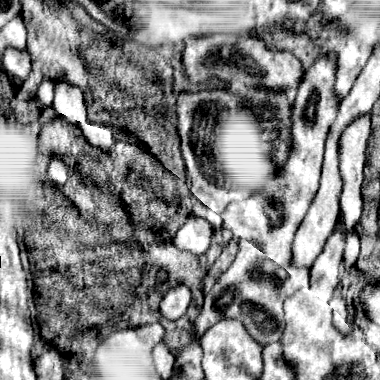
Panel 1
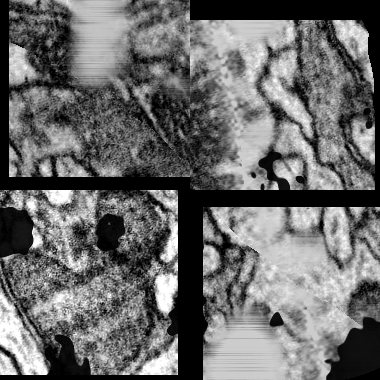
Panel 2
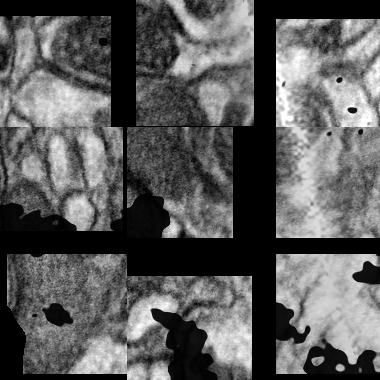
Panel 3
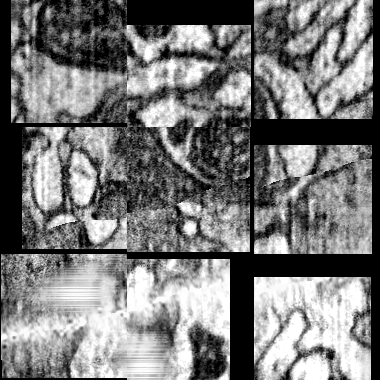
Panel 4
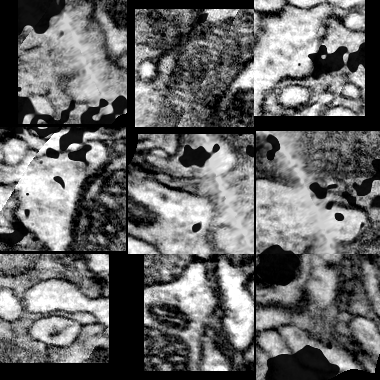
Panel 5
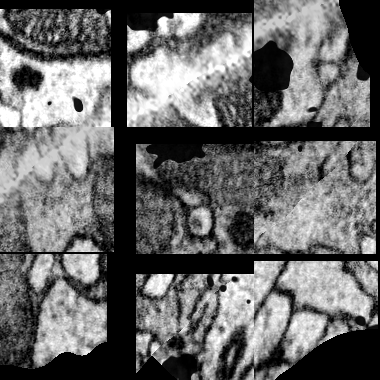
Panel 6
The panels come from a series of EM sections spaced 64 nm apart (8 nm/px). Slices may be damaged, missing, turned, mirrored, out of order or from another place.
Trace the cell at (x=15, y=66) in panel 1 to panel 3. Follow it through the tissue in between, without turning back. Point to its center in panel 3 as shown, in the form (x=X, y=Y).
(x=64, y=103)

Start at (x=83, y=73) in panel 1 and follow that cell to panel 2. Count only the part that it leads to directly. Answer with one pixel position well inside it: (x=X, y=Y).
(x=119, y=132)

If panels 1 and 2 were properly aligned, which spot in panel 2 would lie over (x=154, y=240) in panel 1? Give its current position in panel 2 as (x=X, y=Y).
(x=144, y=261)

